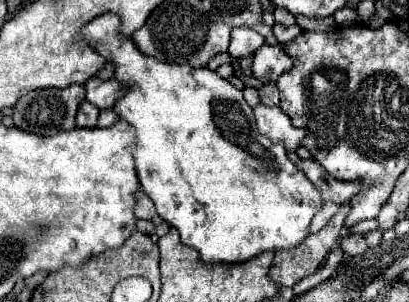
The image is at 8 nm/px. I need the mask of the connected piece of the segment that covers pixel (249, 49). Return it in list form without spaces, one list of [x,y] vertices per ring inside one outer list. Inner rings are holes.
[[[240,27],[232,31],[232,39],[230,39],[230,47],[228,47],[228,55],[242,59],[248,55],[254,55],[260,47],[264,45],[264,37],[248,27]]]

